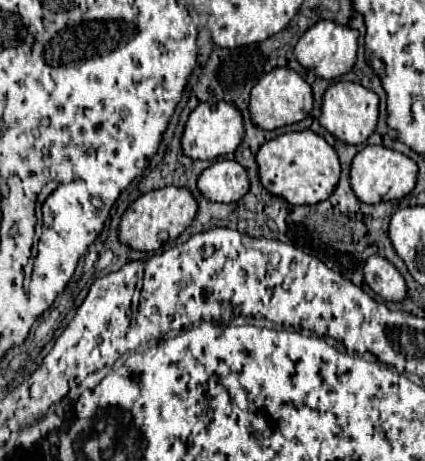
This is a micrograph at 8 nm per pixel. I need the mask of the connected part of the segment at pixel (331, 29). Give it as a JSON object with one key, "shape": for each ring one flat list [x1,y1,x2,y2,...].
{"shape":[[320,20,314,28,308,28,294,48,294,58,304,70,314,72,318,78,332,80,346,74,356,62,358,50,358,32,350,28,342,28,340,24,330,24,330,20]]}

